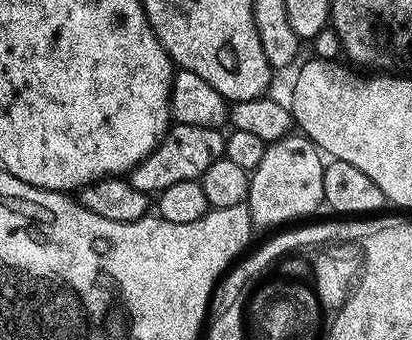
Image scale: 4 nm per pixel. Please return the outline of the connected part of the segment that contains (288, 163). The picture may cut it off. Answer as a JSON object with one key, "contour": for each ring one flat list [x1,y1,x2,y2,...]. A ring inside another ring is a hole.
{"contour":[[285,142,279,143,279,150,275,150,275,154,264,151,261,164,253,172,247,201,256,231,276,231,298,223,295,221,307,218,324,207,326,165,320,158,317,154,305,154]]}

